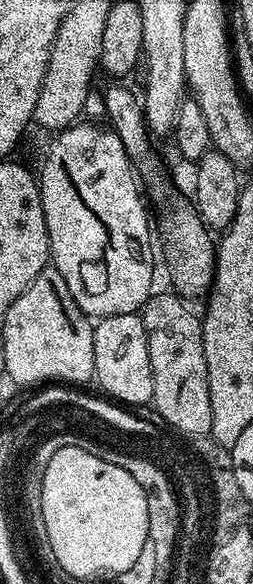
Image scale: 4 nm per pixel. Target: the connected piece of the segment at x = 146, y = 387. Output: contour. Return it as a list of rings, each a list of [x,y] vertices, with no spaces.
[[[139,313],[119,314],[101,318],[95,323],[94,368],[95,381],[105,390],[109,399],[128,408],[151,403],[154,392],[154,376],[150,372],[150,348],[146,348],[146,328]]]

